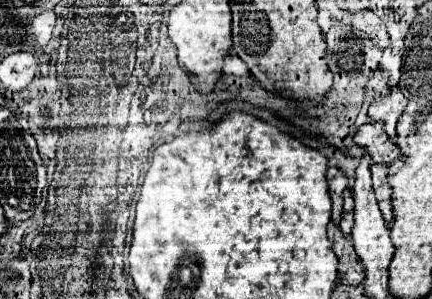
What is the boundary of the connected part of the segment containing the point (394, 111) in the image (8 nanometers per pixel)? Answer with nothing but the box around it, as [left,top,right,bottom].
[368,87,408,137]

